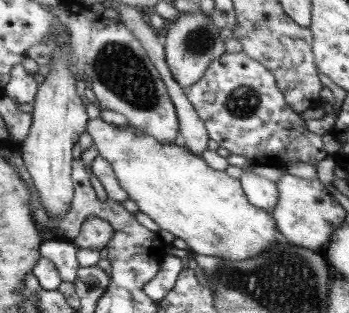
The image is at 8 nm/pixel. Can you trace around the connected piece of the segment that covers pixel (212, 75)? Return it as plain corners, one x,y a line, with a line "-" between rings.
244,53
218,57
204,77
186,94
196,114
204,121
209,138
230,154
242,156
253,166
279,167
281,163
303,162
316,165
329,156
322,136
307,129
305,120
288,106
278,91
274,75

